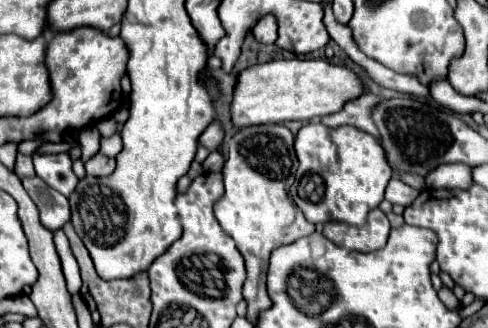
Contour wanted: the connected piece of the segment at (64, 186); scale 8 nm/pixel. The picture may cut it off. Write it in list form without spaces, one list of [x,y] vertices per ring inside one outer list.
[[[34,153],[32,159],[36,175],[52,189],[66,197],[76,189],[78,177],[72,171],[72,159],[68,153]]]

